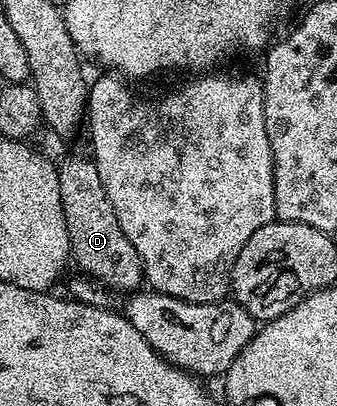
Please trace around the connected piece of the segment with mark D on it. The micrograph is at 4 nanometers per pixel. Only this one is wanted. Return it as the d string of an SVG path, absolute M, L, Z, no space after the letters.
M73 152L58 163L59 196L67 222L70 255L84 275L101 281L112 291L136 291L143 282L141 259L112 209L107 190L100 181L97 164L88 153Z

